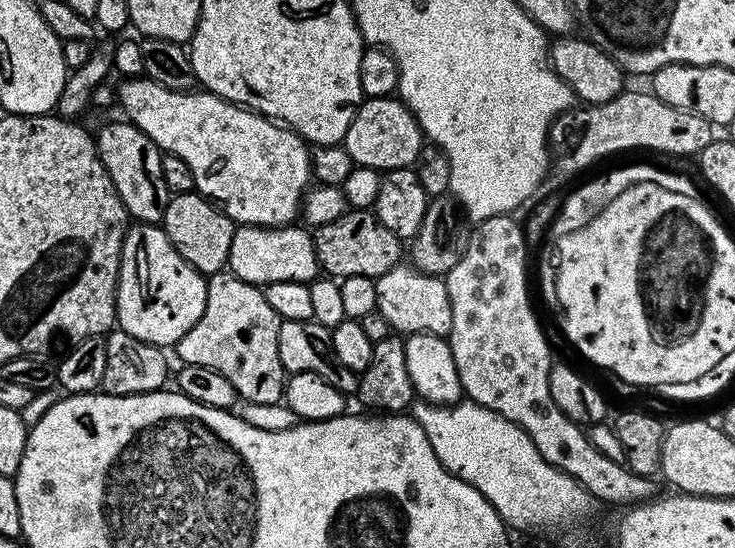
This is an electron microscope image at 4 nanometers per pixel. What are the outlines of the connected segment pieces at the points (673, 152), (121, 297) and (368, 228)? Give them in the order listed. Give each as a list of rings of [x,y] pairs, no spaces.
[[[625,90],[620,95],[610,98],[610,102],[576,106],[552,123],[550,129],[550,152],[554,157],[554,168],[560,172],[580,172],[591,164],[599,162],[603,156],[612,156],[615,152],[628,152],[631,148],[649,148],[652,152],[665,152],[668,156],[695,157],[714,139],[713,125],[706,118],[693,112],[678,110],[674,106],[666,106],[651,91],[631,92]]]
[[[136,222],[124,233],[120,251],[120,277],[116,287],[116,324],[142,342],[174,346],[202,318],[208,282],[170,242],[163,227]]]
[[[349,210],[342,218],[326,222],[315,229],[316,257],[321,269],[329,277],[371,276],[386,274],[396,264],[401,263],[402,242],[376,217],[372,210]]]

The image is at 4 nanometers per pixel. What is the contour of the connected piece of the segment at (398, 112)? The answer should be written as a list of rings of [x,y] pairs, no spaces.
[[[374,96],[365,99],[356,109],[342,141],[344,149],[350,154],[353,165],[374,168],[383,174],[395,168],[411,168],[420,157],[420,150],[426,137],[420,131],[420,123],[404,105],[403,100],[392,96]]]

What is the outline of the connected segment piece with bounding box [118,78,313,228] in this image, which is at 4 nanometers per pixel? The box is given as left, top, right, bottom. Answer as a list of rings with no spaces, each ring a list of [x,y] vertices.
[[[124,78],[119,82],[121,84],[118,84],[118,108],[128,115],[125,116],[127,123],[133,124],[138,130],[142,130],[142,134],[146,134],[146,138],[150,138],[157,144],[161,153],[182,158],[182,162],[186,162],[186,166],[190,166],[190,174],[194,174],[195,191],[199,192],[201,196],[208,197],[209,200],[223,208],[227,216],[237,225],[253,224],[263,228],[283,228],[291,225],[295,221],[292,220],[295,216],[297,219],[301,215],[304,193],[308,191],[313,175],[309,145],[298,133],[293,132],[291,128],[275,120],[269,120],[268,117],[261,116],[258,112],[253,112],[238,104],[232,104],[228,100],[223,100],[221,96],[215,96],[213,92],[207,90],[171,92],[166,86],[147,78]]]

